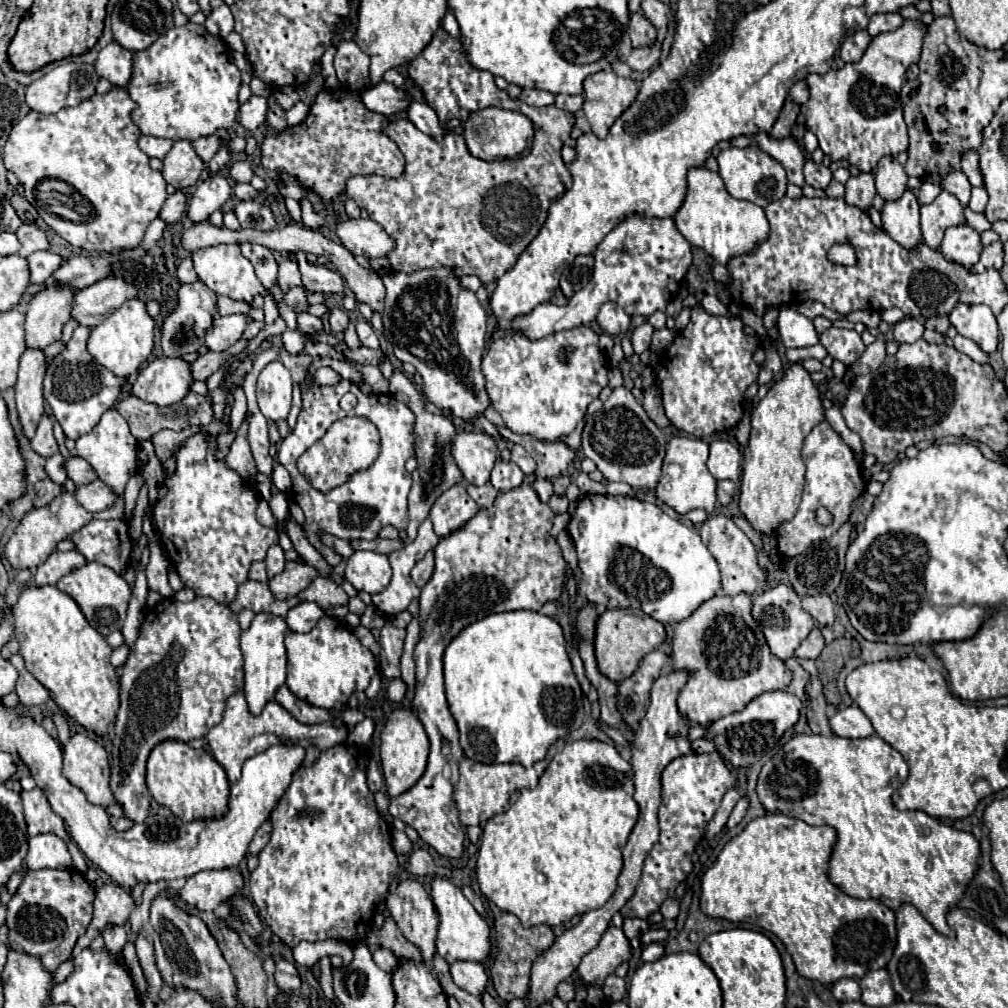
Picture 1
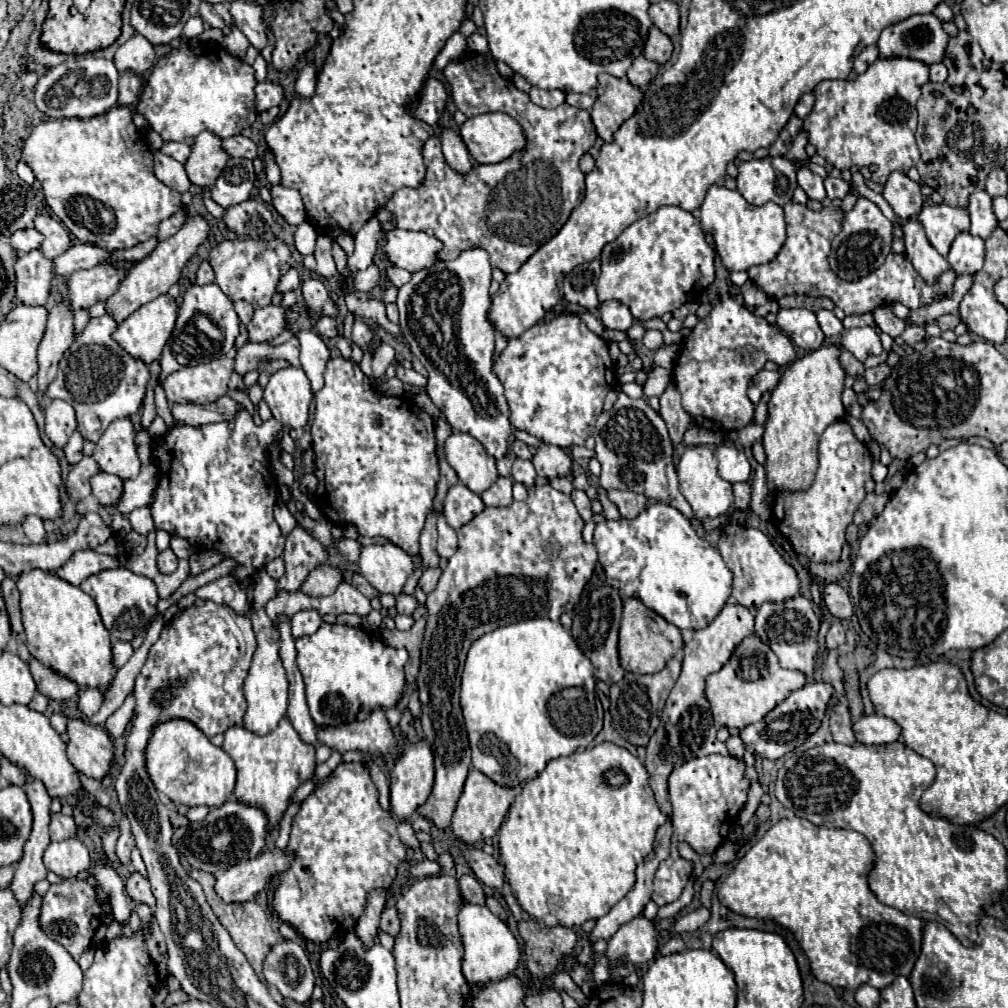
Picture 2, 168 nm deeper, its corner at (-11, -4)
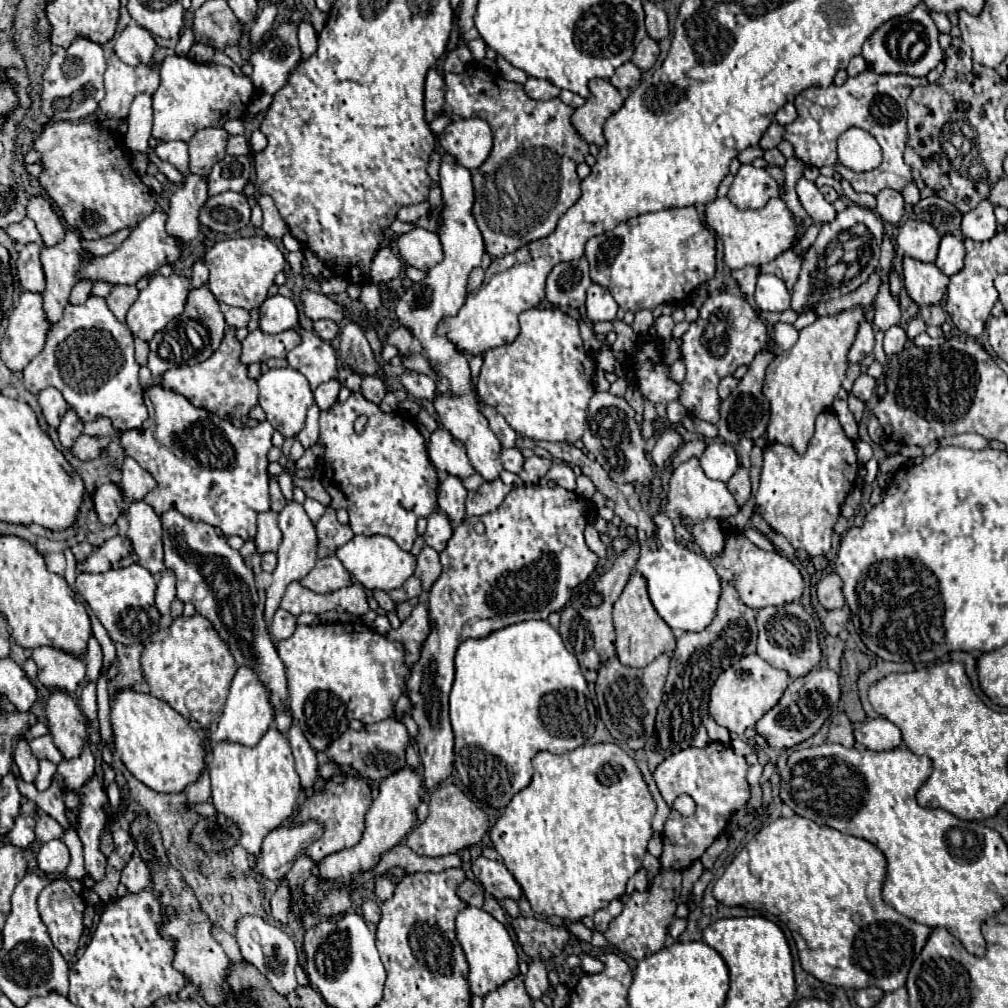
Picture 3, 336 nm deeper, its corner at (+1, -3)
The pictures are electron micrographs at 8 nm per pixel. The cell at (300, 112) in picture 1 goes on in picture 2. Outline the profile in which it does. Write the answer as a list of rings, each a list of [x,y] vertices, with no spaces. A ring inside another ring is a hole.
[[[304,64],[300,70],[300,76],[296,80],[296,94],[298,96],[314,96],[314,88],[316,88],[314,64]]]

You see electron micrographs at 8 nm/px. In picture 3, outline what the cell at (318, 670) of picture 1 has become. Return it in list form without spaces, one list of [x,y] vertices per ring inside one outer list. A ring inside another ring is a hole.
[[[362,621],[298,625],[292,637],[276,643],[276,649],[286,665],[292,717],[314,751],[326,751],[352,719],[370,725],[392,717],[394,705],[406,689],[410,669],[404,663],[402,643],[390,641]]]

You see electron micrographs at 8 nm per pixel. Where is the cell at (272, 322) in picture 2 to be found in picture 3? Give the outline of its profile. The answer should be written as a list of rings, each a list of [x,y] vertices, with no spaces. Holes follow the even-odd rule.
[[[268,297],[260,307],[260,329],[264,333],[282,333],[298,325],[298,307],[290,297]]]

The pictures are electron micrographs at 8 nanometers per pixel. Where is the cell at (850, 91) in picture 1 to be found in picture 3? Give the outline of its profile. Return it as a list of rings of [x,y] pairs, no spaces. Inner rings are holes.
[[[866,69],[864,73],[850,77],[844,85],[836,87],[810,87],[802,91],[794,105],[798,109],[798,117],[794,123],[784,127],[784,139],[792,143],[794,155],[804,161],[806,165],[836,165],[838,173],[852,185],[854,191],[862,193],[880,193],[882,189],[890,187],[894,191],[902,191],[908,183],[912,183],[912,169],[904,163],[904,147],[908,141],[908,129],[906,129],[906,97],[910,95],[912,85],[926,85],[926,79],[910,77],[910,75],[876,75],[872,69]],[[850,127],[862,127],[870,131],[876,141],[882,147],[884,159],[882,165],[868,173],[854,173],[848,167],[838,163],[836,157],[836,141],[838,137],[850,129]]]

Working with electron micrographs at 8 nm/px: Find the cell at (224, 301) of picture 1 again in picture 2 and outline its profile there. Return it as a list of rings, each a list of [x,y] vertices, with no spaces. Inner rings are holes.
[[[244,300],[236,302],[234,306],[236,306],[236,314],[238,314],[240,322],[242,322],[242,324],[246,324],[246,322],[252,318],[252,314],[254,314],[254,308],[252,308],[248,302],[244,302]]]

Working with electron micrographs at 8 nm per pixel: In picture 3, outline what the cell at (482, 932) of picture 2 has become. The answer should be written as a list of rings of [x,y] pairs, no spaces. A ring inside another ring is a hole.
[[[466,907],[456,917],[456,931],[458,931],[458,939],[462,943],[462,949],[466,953],[468,965],[470,965],[468,981],[470,981],[470,991],[474,995],[484,997],[490,991],[494,991],[496,987],[504,985],[508,979],[514,979],[516,975],[520,975],[518,953],[516,953],[514,941],[512,941],[508,929],[500,921],[496,921],[490,913],[486,913],[484,909],[478,909],[478,907]]]

